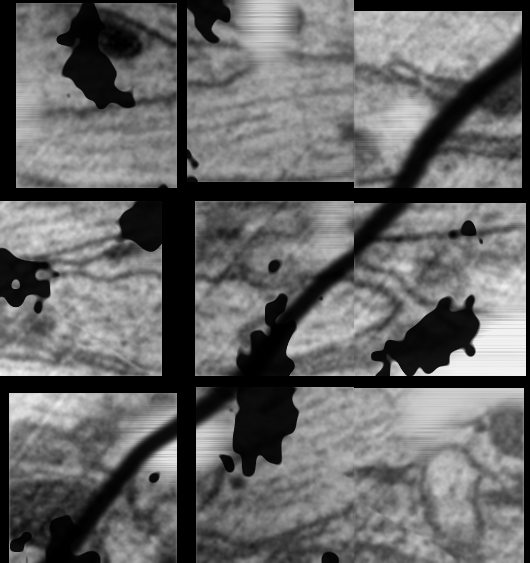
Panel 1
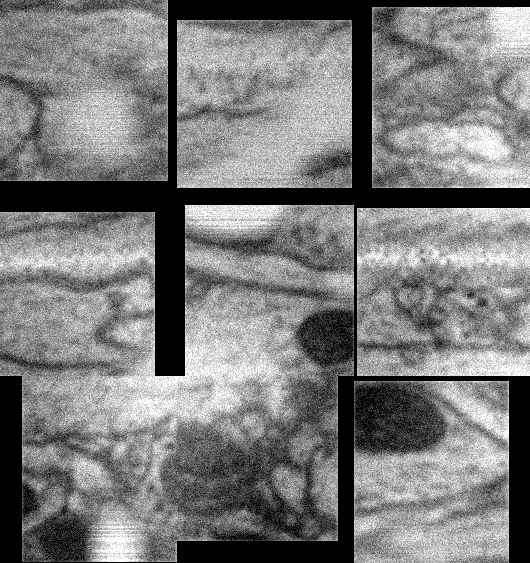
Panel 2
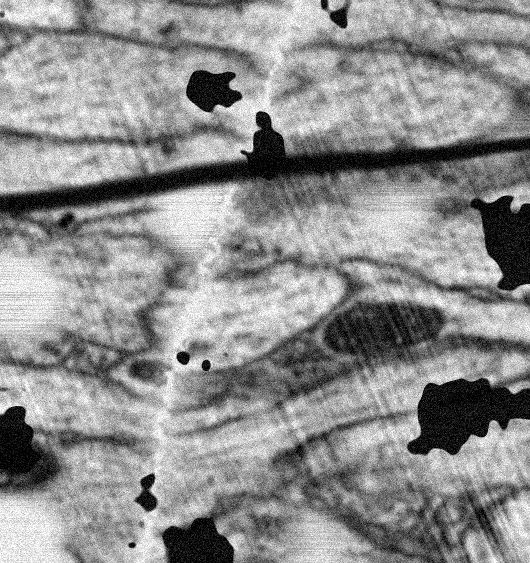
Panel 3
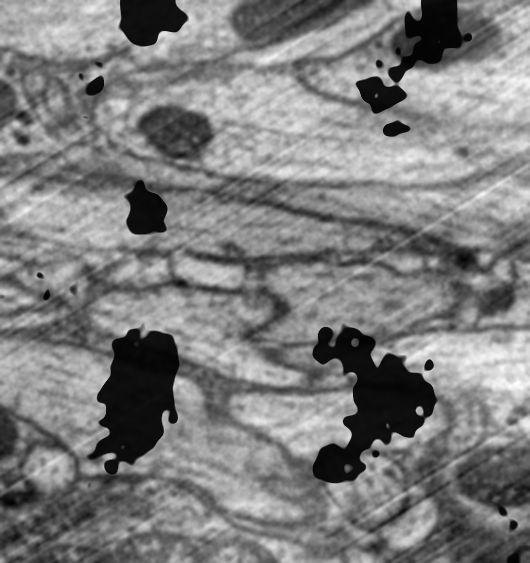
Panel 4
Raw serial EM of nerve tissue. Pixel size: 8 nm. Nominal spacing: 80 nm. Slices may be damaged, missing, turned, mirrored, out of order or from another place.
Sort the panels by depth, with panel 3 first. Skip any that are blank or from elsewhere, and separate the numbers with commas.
3, 1, 4, 2

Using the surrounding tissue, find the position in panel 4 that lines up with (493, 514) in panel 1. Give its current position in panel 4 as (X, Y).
(10, 517)

